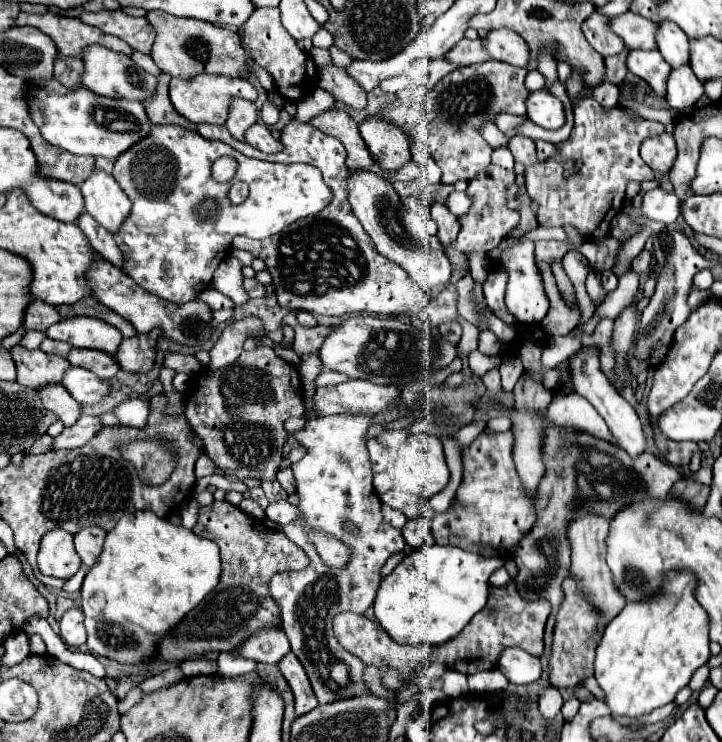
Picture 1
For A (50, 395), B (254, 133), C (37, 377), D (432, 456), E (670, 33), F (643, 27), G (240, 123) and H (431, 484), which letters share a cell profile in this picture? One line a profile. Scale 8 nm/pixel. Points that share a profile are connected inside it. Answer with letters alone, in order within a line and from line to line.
A
B
C
D H
E
F
G

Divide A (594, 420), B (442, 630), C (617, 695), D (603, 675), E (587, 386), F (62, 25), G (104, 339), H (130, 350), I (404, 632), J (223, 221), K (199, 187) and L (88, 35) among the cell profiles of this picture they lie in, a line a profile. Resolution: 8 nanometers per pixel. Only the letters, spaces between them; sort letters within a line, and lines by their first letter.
A
B I
C D
E
F L
G
H
J K

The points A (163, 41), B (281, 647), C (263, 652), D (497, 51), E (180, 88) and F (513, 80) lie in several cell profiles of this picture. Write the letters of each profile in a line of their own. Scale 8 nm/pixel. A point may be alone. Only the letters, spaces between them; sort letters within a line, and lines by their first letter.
A
B C
D
E
F

